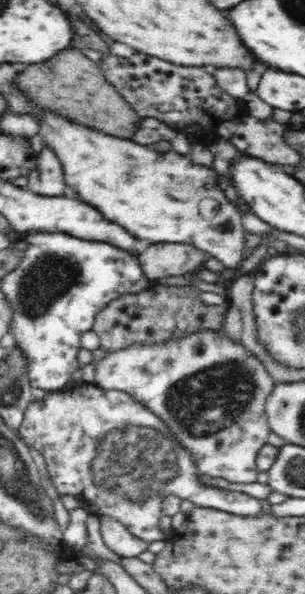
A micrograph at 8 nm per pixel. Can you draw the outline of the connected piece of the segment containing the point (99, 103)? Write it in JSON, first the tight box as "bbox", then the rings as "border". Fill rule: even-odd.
{"bbox":[16,48,141,140],"border":[[[68,48],[48,60],[46,64],[28,66],[16,80],[20,90],[32,98],[36,107],[58,113],[75,123],[87,125],[110,136],[131,140],[140,126],[141,118],[126,99],[106,80],[97,64],[88,59],[81,50]]]}

